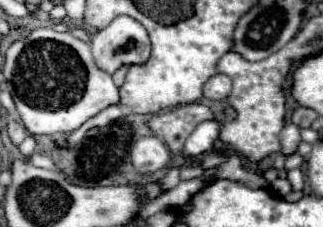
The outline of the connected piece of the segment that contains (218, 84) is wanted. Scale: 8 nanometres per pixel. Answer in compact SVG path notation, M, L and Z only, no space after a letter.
M214 75L206 85L204 85L204 97L214 99L214 101L222 101L230 95L232 89L232 81L226 75Z

